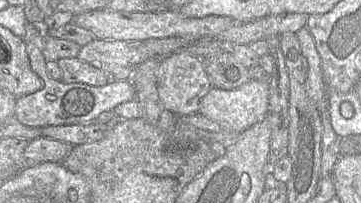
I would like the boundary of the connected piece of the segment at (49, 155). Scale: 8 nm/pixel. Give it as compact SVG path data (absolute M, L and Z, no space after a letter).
M39 137L29 141L24 152L25 168L44 162L62 163L73 145L51 138Z

